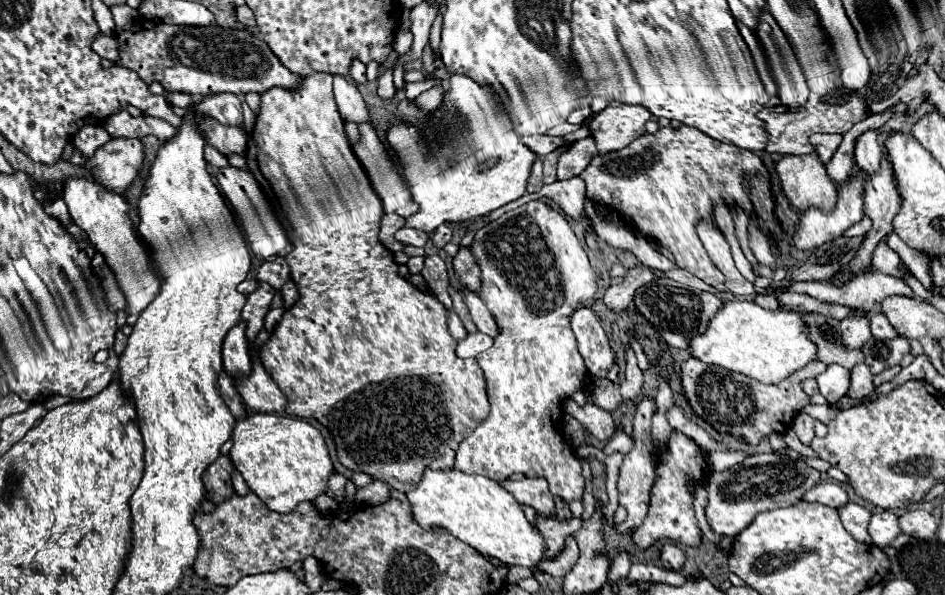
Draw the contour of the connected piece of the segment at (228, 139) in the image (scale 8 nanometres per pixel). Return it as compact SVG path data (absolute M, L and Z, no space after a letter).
M205 117L199 125L207 137L207 143L219 149L223 155L245 155L247 133L241 127L225 127L213 117Z

